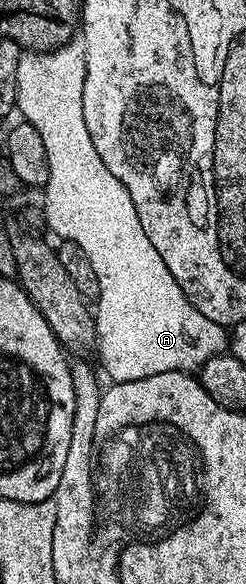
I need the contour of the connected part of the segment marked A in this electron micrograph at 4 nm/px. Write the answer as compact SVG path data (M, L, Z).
M68 42L49 52L27 50L17 62L17 112L37 130L47 156L48 180L41 192L47 227L60 236L60 241L76 244L97 274L99 309L96 307L93 312L95 335L97 353L107 371L108 381L120 384L166 372L198 373L209 358L228 351L228 329L217 322L209 322L201 310L192 306L173 274L169 274L169 266L161 262L161 254L153 250L153 242L149 242L145 230L141 230L141 218L137 218L133 198L129 198L125 186L105 170L105 162L101 162L101 154L97 154L93 138L89 138L89 126L85 126L83 91L86 73L83 45L79 42Z

